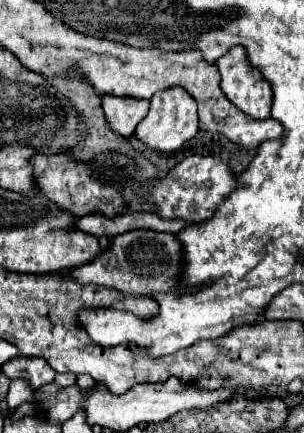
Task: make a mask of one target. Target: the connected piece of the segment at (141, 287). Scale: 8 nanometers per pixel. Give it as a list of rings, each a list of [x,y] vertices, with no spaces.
[[[135,229],[111,239],[107,251],[95,257],[91,263],[71,269],[71,277],[81,283],[105,285],[133,295],[151,295],[153,291],[175,289],[175,279],[181,271],[181,243],[171,233],[157,233],[147,229]]]

